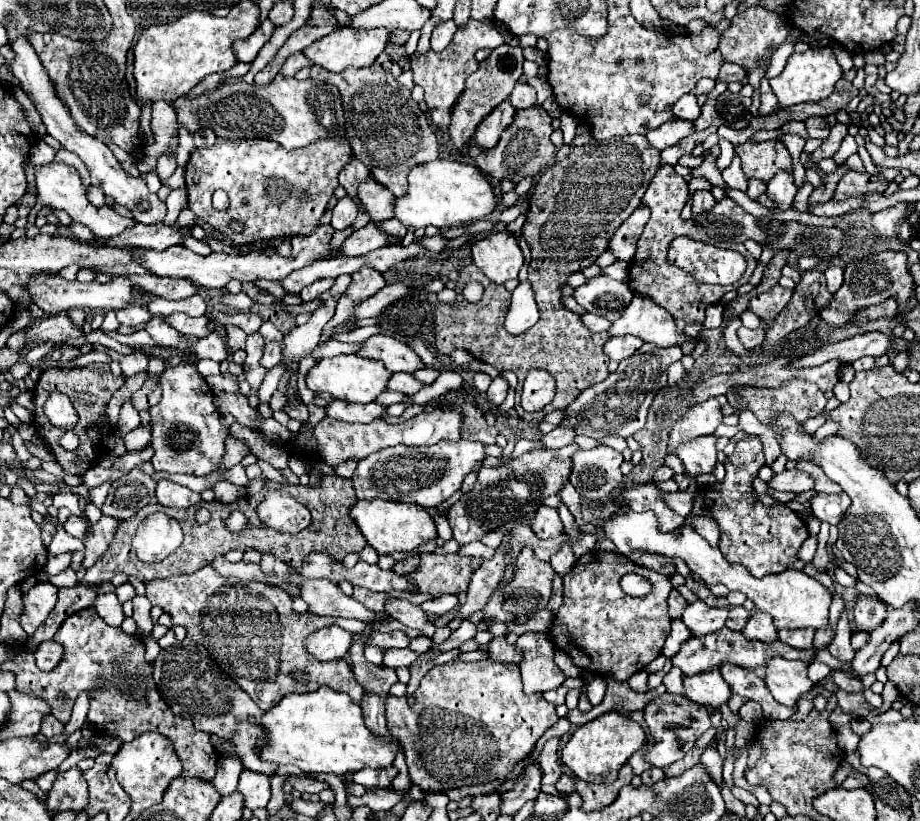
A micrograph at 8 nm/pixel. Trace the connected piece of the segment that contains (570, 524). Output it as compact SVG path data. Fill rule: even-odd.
M562 502L557 508L557 511L567 533L572 535L574 539L580 541L580 531L577 530L575 519L567 506Z

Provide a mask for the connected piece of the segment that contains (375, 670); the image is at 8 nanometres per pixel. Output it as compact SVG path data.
M352 645L352 647L350 647L350 651L348 651L348 661L352 663L356 681L366 692L373 692L386 697L391 686L398 681L395 670L386 666L384 667L383 665L382 667L376 666L366 661L366 659L364 659L364 647L360 647L360 645Z

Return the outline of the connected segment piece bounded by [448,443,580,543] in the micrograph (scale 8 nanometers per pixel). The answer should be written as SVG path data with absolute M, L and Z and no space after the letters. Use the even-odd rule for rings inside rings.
M570 443L562 449L534 449L516 457L510 465L480 469L474 489L462 495L460 501L448 509L448 523L452 527L454 539L458 543L480 541L482 535L494 531L502 523L508 523L528 511L536 511L548 495L558 495L562 491L570 477L572 455L578 449L580 447L576 443Z

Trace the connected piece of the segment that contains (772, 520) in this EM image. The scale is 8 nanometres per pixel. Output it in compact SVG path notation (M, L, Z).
M748 437L744 441L736 443L736 451L730 455L730 459L724 463L726 477L720 483L704 487L704 499L706 509L712 511L712 517L720 525L720 551L728 563L740 563L748 567L756 577L764 577L770 573L782 573L788 569L790 563L798 561L798 551L802 543L808 539L806 521L800 519L792 509L786 509L784 505L778 507L766 507L752 495L752 477L758 475L758 469L764 467L764 453L762 443L758 437Z

